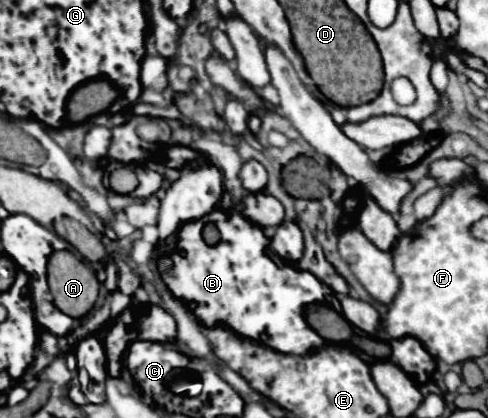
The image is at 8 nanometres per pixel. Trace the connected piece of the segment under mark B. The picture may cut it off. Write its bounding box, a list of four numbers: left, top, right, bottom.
[158,209,332,355]

